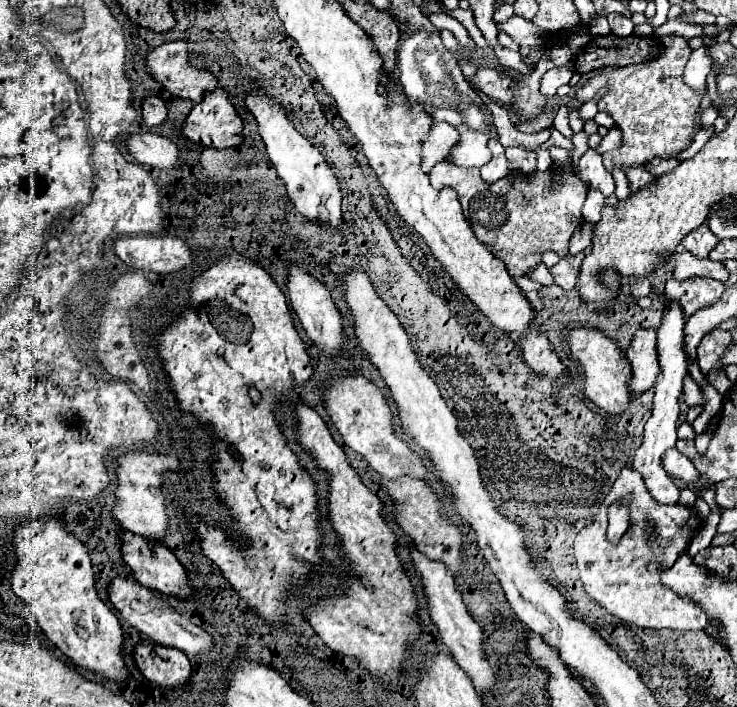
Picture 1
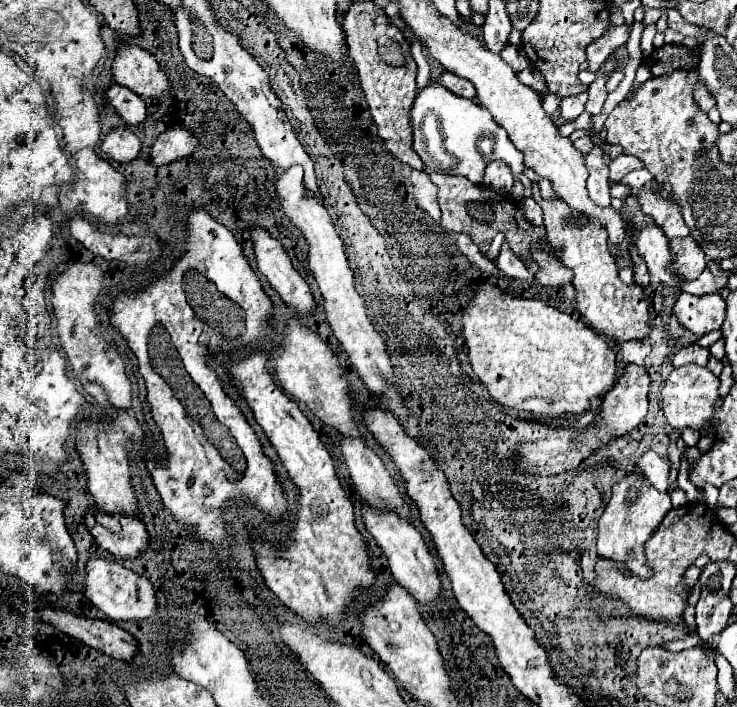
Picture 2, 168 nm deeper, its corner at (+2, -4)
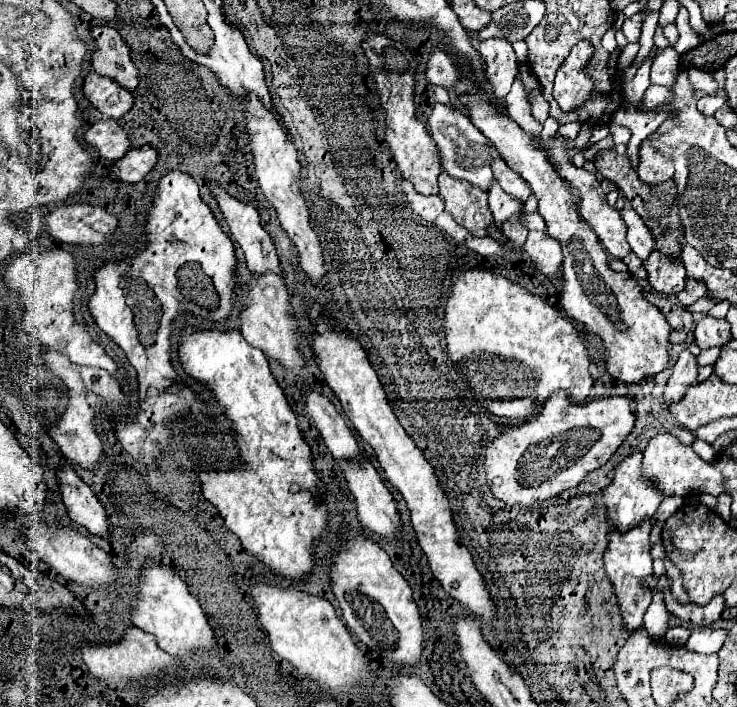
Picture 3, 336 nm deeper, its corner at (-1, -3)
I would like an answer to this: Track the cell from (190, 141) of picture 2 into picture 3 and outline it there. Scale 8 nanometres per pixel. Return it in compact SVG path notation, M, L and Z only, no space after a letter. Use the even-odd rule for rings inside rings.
M141 146L141 148L131 148L121 160L117 160L111 168L111 178L115 182L129 182L135 184L139 182L155 164L157 154L151 146Z

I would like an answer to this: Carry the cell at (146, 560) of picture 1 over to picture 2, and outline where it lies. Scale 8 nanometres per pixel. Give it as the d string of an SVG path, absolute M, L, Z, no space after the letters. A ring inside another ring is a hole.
M92 507L86 515L86 525L98 545L116 557L136 559L150 547L150 535L144 523L134 517L110 517Z

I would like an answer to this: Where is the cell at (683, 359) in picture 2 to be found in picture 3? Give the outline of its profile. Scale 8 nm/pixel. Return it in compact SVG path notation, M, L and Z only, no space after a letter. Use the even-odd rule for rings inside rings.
M683 350L679 354L679 360L673 366L673 374L663 392L663 402L667 404L667 408L679 402L685 396L689 386L697 384L697 368L699 368L697 358L689 350Z

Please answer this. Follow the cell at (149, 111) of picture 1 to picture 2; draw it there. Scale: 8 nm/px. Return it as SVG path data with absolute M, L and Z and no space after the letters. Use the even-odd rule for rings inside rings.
M112 85L106 91L106 99L116 109L116 113L120 113L126 125L140 125L146 119L146 103L130 89L122 85Z

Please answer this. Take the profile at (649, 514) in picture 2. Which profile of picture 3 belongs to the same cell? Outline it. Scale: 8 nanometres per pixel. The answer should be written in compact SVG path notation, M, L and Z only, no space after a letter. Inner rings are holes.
M645 520L639 528L631 528L629 532L611 532L609 536L609 546L603 556L605 560L605 570L607 576L613 584L615 596L617 596L617 606L623 616L623 624L627 632L635 632L643 624L643 614L651 604L651 592L641 586L641 578L649 576L653 572L653 558L649 554L649 532L651 532L651 522Z

